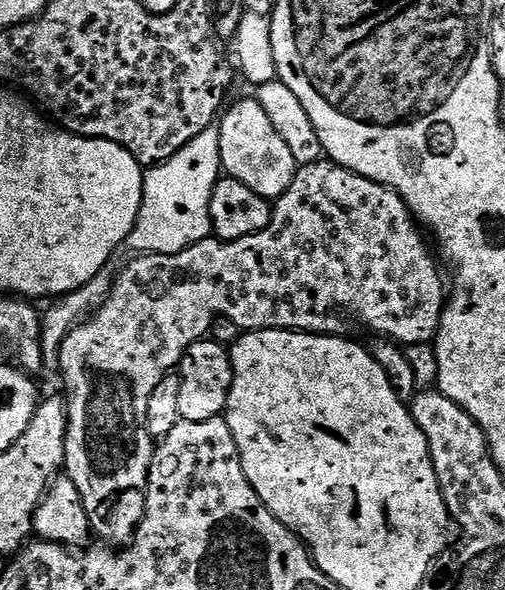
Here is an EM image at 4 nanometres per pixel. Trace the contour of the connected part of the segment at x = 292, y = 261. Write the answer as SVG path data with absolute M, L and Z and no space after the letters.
M321 161L321 162L319 162L319 163L311 163L311 164L310 164L310 165L306 165L306 166L305 166L305 167L300 167L300 168L299 168L299 170L297 170L297 172L296 172L296 176L295 176L295 177L294 177L294 181L293 181L293 182L292 182L292 184L291 184L291 185L290 185L290 189L286 189L286 193L285 193L285 194L284 194L284 195L281 195L281 196L280 196L280 198L279 198L279 199L277 199L277 200L275 200L275 203L274 203L274 206L273 206L273 209L272 209L272 220L271 220L271 221L270 221L270 225L269 225L269 226L268 226L268 227L267 227L267 228L266 228L266 229L262 229L262 230L261 230L261 231L259 231L259 232L258 232L258 233L254 233L254 234L253 234L253 235L251 235L251 236L250 236L250 237L242 237L242 238L241 238L241 239L229 239L229 240L227 240L227 241L221 241L221 240L219 240L219 239L217 239L217 238L215 238L215 237L212 237L212 238L209 238L209 239L208 239L208 240L207 240L207 242L205 242L205 243L196 243L196 244L194 244L194 246L193 246L193 247L188 247L188 248L187 248L187 249L186 249L186 250L185 250L185 251L179 251L179 252L178 252L178 253L177 253L177 255L136 255L136 256L135 256L135 257L132 257L132 260L130 260L130 261L129 261L129 263L128 263L128 264L126 264L126 265L125 265L125 267L124 267L124 268L122 268L122 269L121 269L121 271L120 271L120 275L119 275L119 271L118 271L118 274L117 274L117 275L116 275L116 276L115 276L115 279L114 279L114 282L113 282L113 284L112 284L112 288L111 288L111 289L110 289L110 293L109 293L109 294L108 294L108 296L107 296L107 297L106 297L106 298L104 298L104 302L103 302L103 303L101 303L101 304L100 304L100 306L99 306L99 307L97 307L97 308L96 308L96 310L95 310L95 311L93 311L93 312L91 312L91 314L89 314L89 315L88 315L88 316L87 316L87 318L85 318L85 319L84 319L84 320L83 320L83 322L81 322L81 323L80 323L80 324L79 324L79 325L77 325L77 326L75 326L75 327L73 327L73 329L72 329L72 332L70 332L70 333L69 333L69 335L67 335L67 337L66 337L66 338L65 338L65 339L64 339L64 341L63 341L63 343L62 343L62 345L61 345L61 346L60 346L60 370L59 370L59 372L58 372L58 375L59 375L59 378L60 378L60 377L62 377L62 378L64 378L64 388L62 388L62 391L63 391L63 394L64 394L64 395L65 395L65 396L66 396L66 402L67 402L67 404L68 404L68 428L67 428L67 429L66 429L66 453L65 453L65 454L64 454L64 466L63 466L63 470L64 470L64 471L65 471L65 472L66 472L66 474L68 474L68 476L69 476L69 477L70 477L70 481L74 481L74 485L78 485L78 493L79 493L79 494L80 494L80 496L81 496L81 497L82 497L82 505L86 505L86 517L87 517L87 518L88 518L88 524L89 524L89 525L91 525L91 527L92 527L92 535L93 535L93 536L95 536L95 538L97 538L97 537L98 537L98 538L100 538L100 539L97 539L97 540L99 540L99 542L100 542L100 543L101 543L101 544L104 544L104 545L127 545L127 544L129 544L129 543L131 543L131 542L132 542L132 537L133 537L133 535L135 535L135 534L136 534L136 529L137 529L137 527L139 527L139 525L140 525L140 522L141 522L141 521L143 521L143 519L144 519L144 506L145 506L145 505L146 505L146 497L147 497L147 496L148 496L148 474L149 474L149 473L150 473L150 465L151 465L151 464L152 464L152 452L153 452L153 450L154 450L154 440L153 440L153 437L152 437L152 434L151 434L151 433L149 433L149 431L148 431L148 430L147 430L147 429L146 429L146 408L147 408L147 407L149 407L149 406L150 406L150 393L154 393L154 389L155 389L155 388L156 388L156 386L157 386L157 385L158 385L158 381L162 381L162 377L166 377L166 376L167 376L167 375L168 375L168 374L170 374L170 373L172 373L172 372L175 372L175 371L176 371L176 370L177 370L177 368L179 368L179 366L180 366L180 359L181 359L181 358L182 358L182 357L183 357L183 356L184 356L184 354L185 354L185 353L186 353L186 349L190 349L190 345L194 345L194 344L195 344L195 343L198 343L198 342L200 342L200 340L201 340L201 339L203 339L203 338L205 338L205 336L207 336L207 335L208 335L208 334L209 334L209 331L210 331L210 329L211 329L211 325L212 325L212 322L213 322L213 321L214 321L214 319L215 319L215 317L216 317L216 315L225 315L225 316L226 316L226 317L228 317L228 318L230 318L230 320L232 320L232 321L234 321L234 323L235 323L235 324L236 324L236 325L238 325L238 326L239 326L239 327L240 327L240 330L241 330L241 332L244 332L244 333L247 333L247 332L249 332L249 331L302 331L302 332L305 332L305 333L307 333L307 334L310 334L310 335L339 335L339 336L343 336L343 335L344 335L344 334L345 334L345 332L347 332L347 331L344 331L344 330L346 330L346 329L347 329L347 327L348 327L348 319L353 319L353 321L354 321L354 322L356 322L356 323L361 323L361 325L362 325L362 326L364 326L364 327L365 327L365 329L366 329L366 330L368 330L368 331L373 331L373 332L372 332L372 333L371 333L371 334L372 334L372 335L373 335L373 336L376 336L376 337L383 337L383 338L385 338L385 339L387 339L387 340L389 340L389 341L391 341L391 342L393 342L393 343L395 343L395 344L397 344L397 345L411 345L411 344L413 344L413 343L426 343L426 344L431 344L431 343L432 343L432 342L433 342L433 340L435 340L435 337L436 337L436 331L437 331L437 330L438 330L438 328L439 328L439 327L440 327L440 318L441 318L441 317L442 317L442 313L443 313L443 312L444 312L444 304L445 304L445 302L446 302L446 279L445 279L445 276L444 276L444 279L443 279L443 277L442 277L442 276L440 276L440 267L441 267L441 264L440 264L440 263L439 263L439 262L438 262L438 259L437 259L437 256L436 256L436 255L435 255L435 254L434 254L434 251L433 251L433 255L434 255L434 256L432 256L432 251L431 251L431 249L430 249L430 248L428 248L428 243L429 243L429 240L428 240L428 239L427 239L427 238L426 238L426 235L425 235L425 239L426 239L426 240L424 240L424 235L423 235L423 234L424 234L424 235L425 235L425 232L424 232L424 231L423 231L423 230L422 230L422 228L421 228L421 226L420 226L420 224L419 224L419 223L417 223L417 222L416 222L416 220L415 220L415 219L413 219L413 218L412 218L412 210L410 210L410 209L409 209L409 207L407 207L407 206L406 206L406 204L405 204L405 203L404 203L404 202L403 202L403 201L402 201L402 197L401 197L401 196L400 196L400 195L399 195L399 194L398 194L398 193L397 193L397 192L396 192L396 191L395 191L395 190L394 190L394 189L390 189L390 188L389 188L389 187L387 187L387 186L386 186L386 185L382 185L382 184L381 184L381 183L379 183L379 182L378 182L378 181L370 181L370 180L369 180L369 179L367 179L367 178L366 178L366 177L362 177L362 176L361 176L361 175L359 175L359 174L358 174L358 173L354 173L354 172L353 172L353 171L351 171L351 170L350 170L350 169L346 169L346 168L345 168L345 167L340 167L340 166L339 166L339 165L338 165L338 164L337 164L337 163L334 163L334 162L331 162L331 161Z

